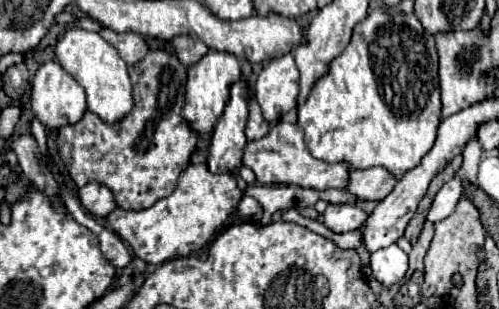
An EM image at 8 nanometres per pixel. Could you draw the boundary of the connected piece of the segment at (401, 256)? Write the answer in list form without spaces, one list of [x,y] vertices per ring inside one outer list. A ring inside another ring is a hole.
[[[395,243],[395,245],[389,245],[385,249],[371,253],[369,267],[373,271],[373,277],[383,287],[391,287],[391,285],[397,285],[405,277],[409,259],[407,259],[407,253]]]

